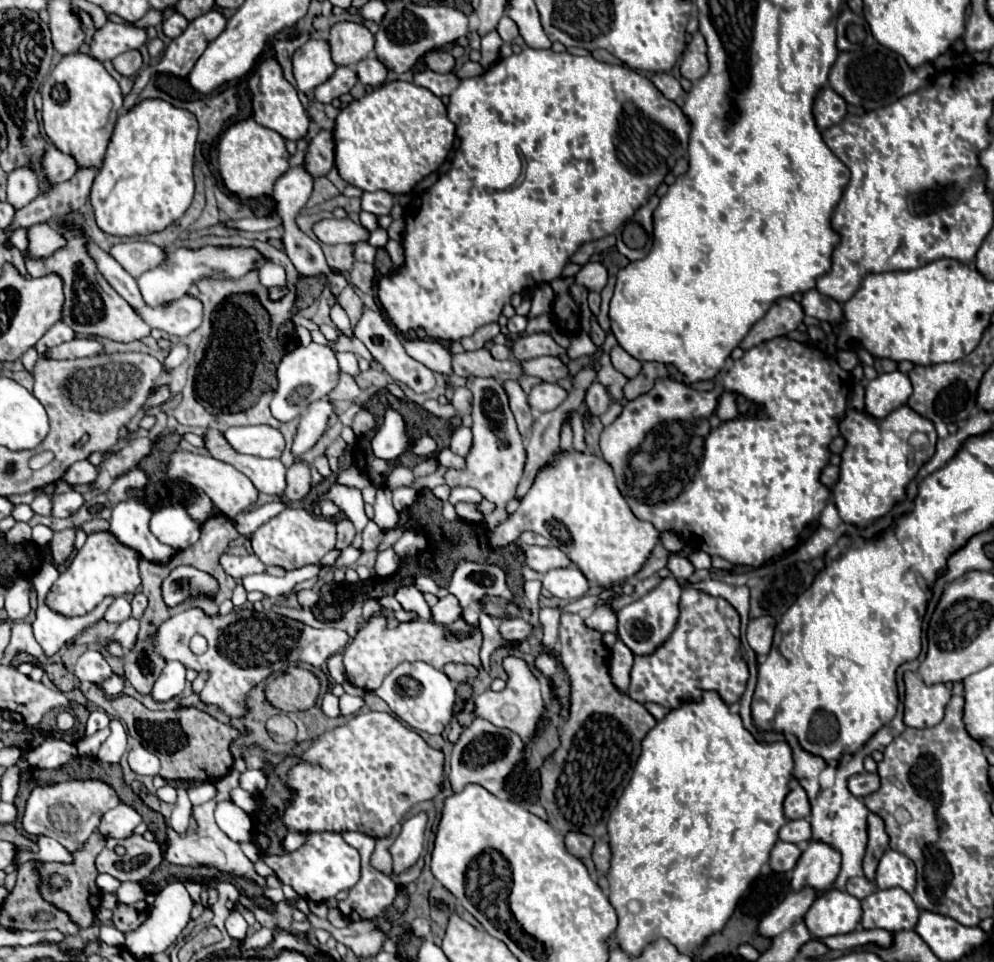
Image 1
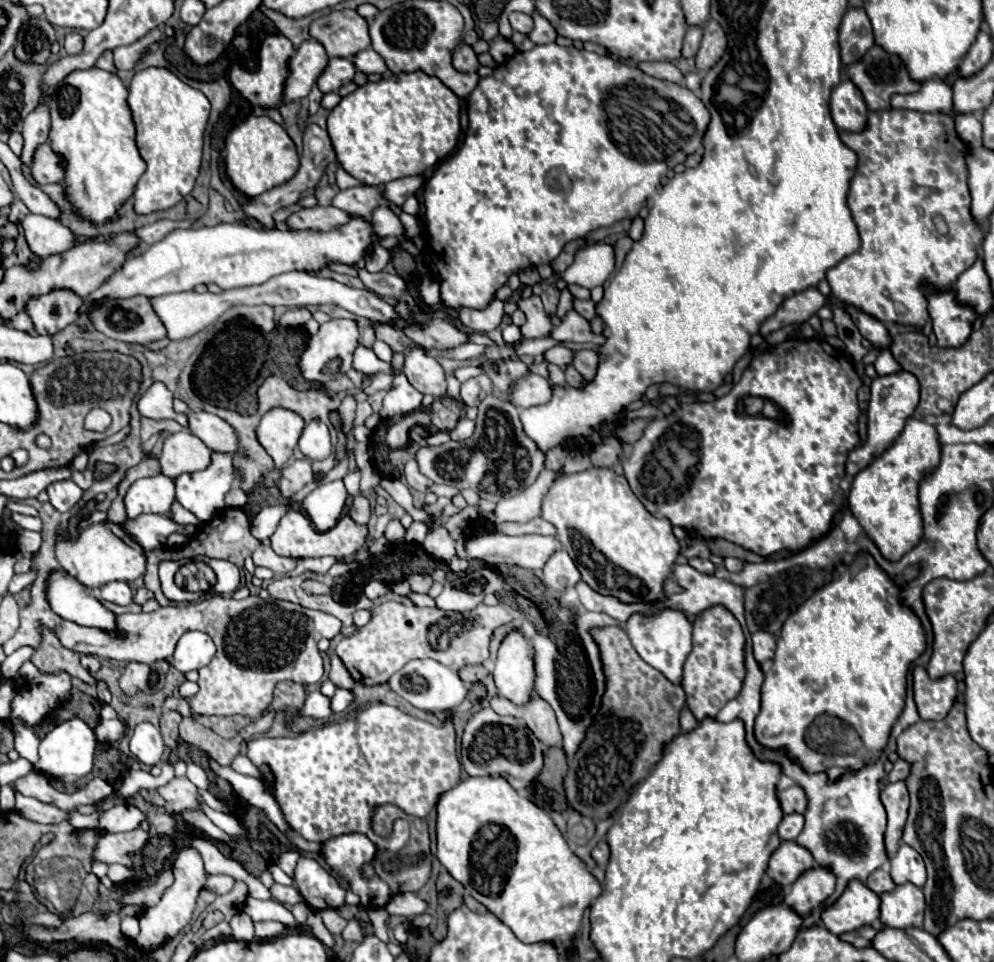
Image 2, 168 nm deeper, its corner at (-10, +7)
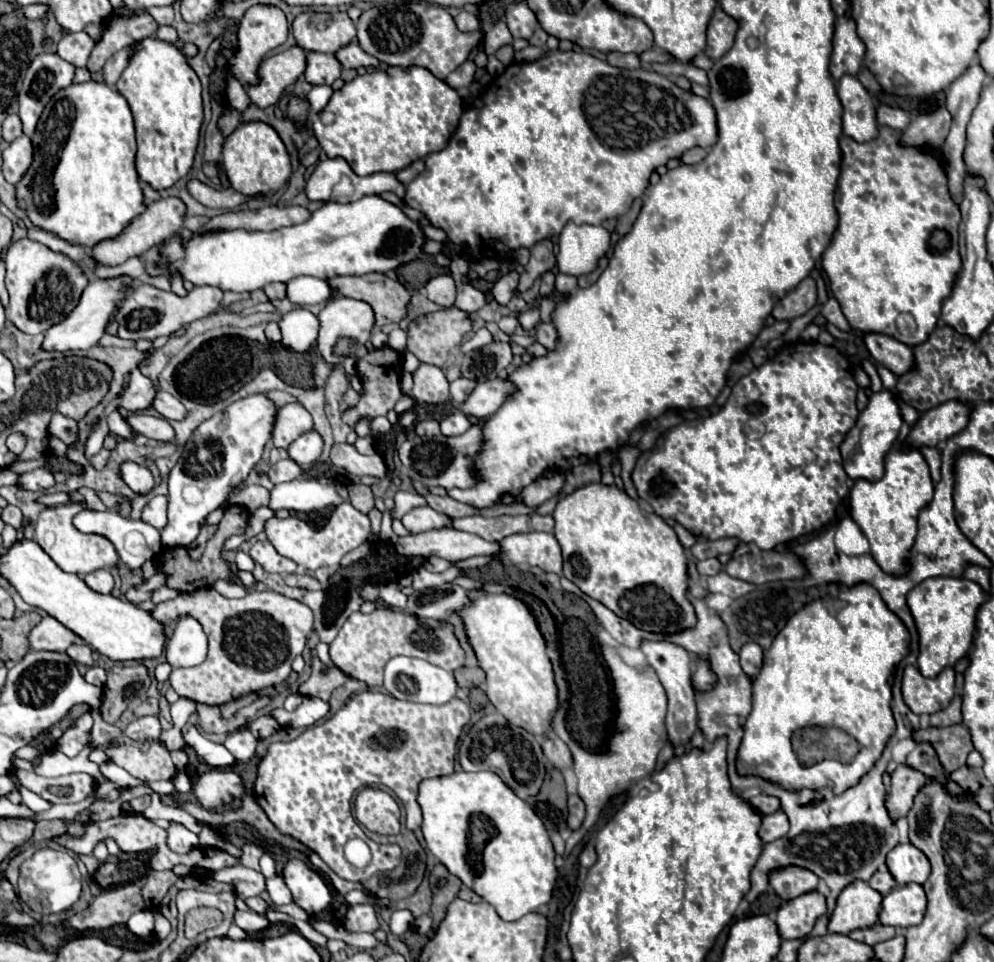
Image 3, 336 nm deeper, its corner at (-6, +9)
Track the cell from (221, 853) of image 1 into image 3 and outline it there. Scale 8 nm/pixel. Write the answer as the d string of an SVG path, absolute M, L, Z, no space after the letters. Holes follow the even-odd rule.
M150 740L146 744L148 748L144 750L144 746L128 746L128 744L102 744L98 746L100 750L104 750L108 754L108 758L122 766L126 772L130 772L132 776L150 782L150 780L172 780L176 776L176 768L170 760L170 752L160 744Z

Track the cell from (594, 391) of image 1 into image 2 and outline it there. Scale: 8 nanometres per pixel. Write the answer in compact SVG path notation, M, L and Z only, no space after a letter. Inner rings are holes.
M586 348L586 350L578 350L580 354L576 354L574 360L574 368L586 378L592 380L592 376L596 376L596 364L598 364L598 356L594 350Z

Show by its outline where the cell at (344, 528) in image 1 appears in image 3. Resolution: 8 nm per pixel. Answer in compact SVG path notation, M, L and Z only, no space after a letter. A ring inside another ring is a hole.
M352 484L348 486L348 494L350 494L350 504L360 510L362 514L368 514L374 508L374 494L370 486L364 484Z

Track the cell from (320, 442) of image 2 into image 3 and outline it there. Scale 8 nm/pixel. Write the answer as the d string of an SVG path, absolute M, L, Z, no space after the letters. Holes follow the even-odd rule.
M310 430L310 432L302 434L300 438L296 438L288 446L288 454L300 466L310 466L310 464L318 462L320 454L322 454L322 438L320 438L320 434L316 430Z

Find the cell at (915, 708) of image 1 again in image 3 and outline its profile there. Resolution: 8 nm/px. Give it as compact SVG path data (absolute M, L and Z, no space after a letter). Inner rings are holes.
M906 666L902 694L914 714L940 712L954 696L954 668L944 668L936 678L924 678L916 666Z

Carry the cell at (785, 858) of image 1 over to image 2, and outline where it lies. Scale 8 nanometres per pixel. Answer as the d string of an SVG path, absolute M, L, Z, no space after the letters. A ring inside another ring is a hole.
M782 842L778 850L772 854L768 864L768 876L780 884L788 886L792 884L802 872L816 866L814 856L808 852L808 848L796 844L796 842Z

